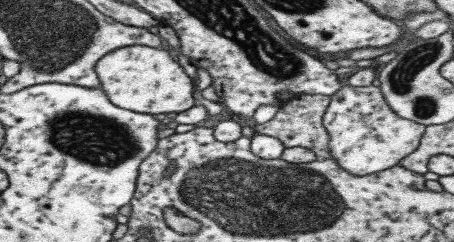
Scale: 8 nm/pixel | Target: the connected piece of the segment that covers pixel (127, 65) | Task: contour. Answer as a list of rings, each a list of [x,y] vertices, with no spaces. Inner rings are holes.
[[[124,47],[112,51],[104,59],[100,59],[98,79],[102,83],[102,91],[108,99],[122,107],[136,113],[182,113],[194,107],[194,81],[184,69],[172,59],[166,50],[155,47]]]

